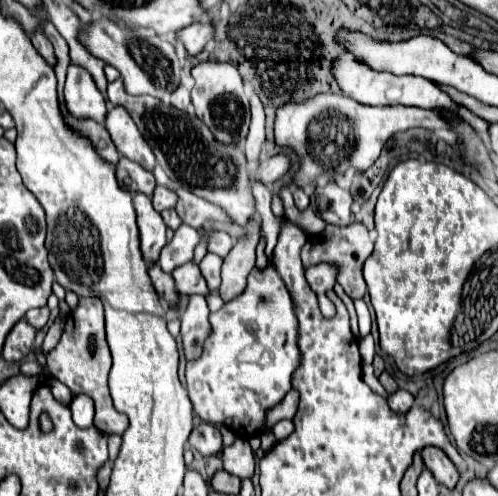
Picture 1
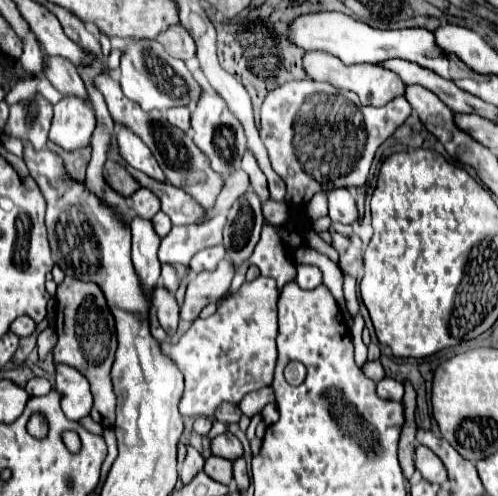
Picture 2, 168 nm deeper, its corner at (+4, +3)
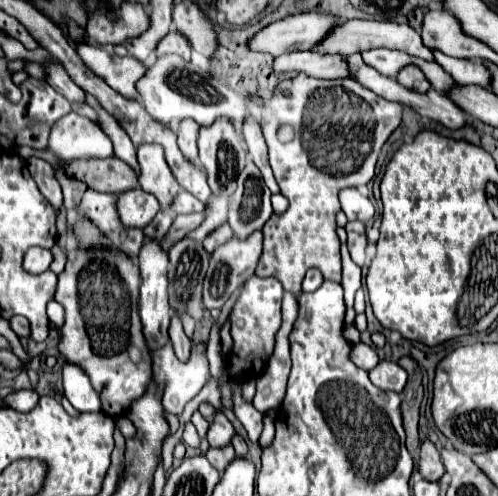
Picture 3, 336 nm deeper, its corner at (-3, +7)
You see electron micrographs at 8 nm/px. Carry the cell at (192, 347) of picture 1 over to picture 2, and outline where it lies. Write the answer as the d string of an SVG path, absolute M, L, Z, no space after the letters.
M222 259L212 271L196 273L186 287L186 299L180 309L180 317L186 321L198 319L200 311L208 303L216 303L228 291L234 273L236 265L228 259Z

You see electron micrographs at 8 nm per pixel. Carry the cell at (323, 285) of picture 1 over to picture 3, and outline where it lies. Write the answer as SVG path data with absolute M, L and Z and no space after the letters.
M309 269L303 279L303 291L315 291L323 283L323 275L317 269Z

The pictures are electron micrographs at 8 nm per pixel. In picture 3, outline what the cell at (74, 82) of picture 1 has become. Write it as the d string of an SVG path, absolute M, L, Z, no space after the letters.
M69 113L51 127L49 147L59 159L93 159L111 157L111 139L101 131L95 121Z

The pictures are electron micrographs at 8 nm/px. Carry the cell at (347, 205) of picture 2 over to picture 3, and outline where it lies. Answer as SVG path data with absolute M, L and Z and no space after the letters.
M341 189L339 191L339 201L341 201L341 209L345 211L349 221L371 221L375 207L373 203L361 195L357 189Z

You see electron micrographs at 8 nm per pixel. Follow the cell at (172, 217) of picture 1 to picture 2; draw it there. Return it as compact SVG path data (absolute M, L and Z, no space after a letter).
M162 211L156 213L156 217L152 217L152 225L154 225L154 231L156 231L160 237L164 237L164 235L172 229L172 223L170 223L168 215L164 215Z

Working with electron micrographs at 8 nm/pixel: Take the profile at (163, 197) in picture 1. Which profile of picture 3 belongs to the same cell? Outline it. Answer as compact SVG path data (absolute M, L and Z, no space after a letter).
M131 189L117 199L117 209L121 223L127 227L145 227L159 211L159 201L151 197L151 193L143 193L143 189Z

